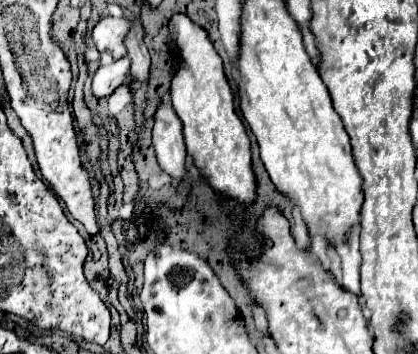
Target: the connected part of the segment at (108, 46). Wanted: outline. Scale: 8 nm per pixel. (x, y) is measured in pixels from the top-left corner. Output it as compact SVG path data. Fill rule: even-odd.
M103 17L91 31L91 39L99 53L109 53L113 59L125 55L123 37L127 35L131 23L125 17Z

